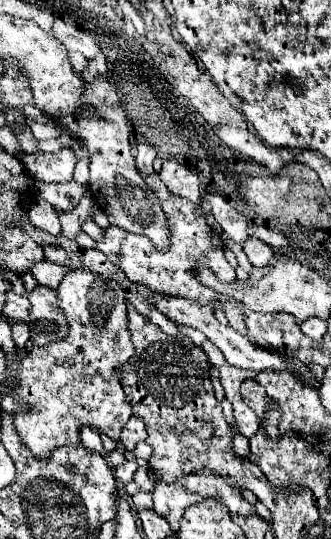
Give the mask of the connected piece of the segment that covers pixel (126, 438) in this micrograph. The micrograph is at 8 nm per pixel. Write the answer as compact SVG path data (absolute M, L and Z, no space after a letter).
M131 416L129 422L123 426L123 432L121 432L121 444L125 446L127 452L131 452L135 448L135 444L139 440L145 440L147 438L147 432L145 432L145 426L139 418Z

